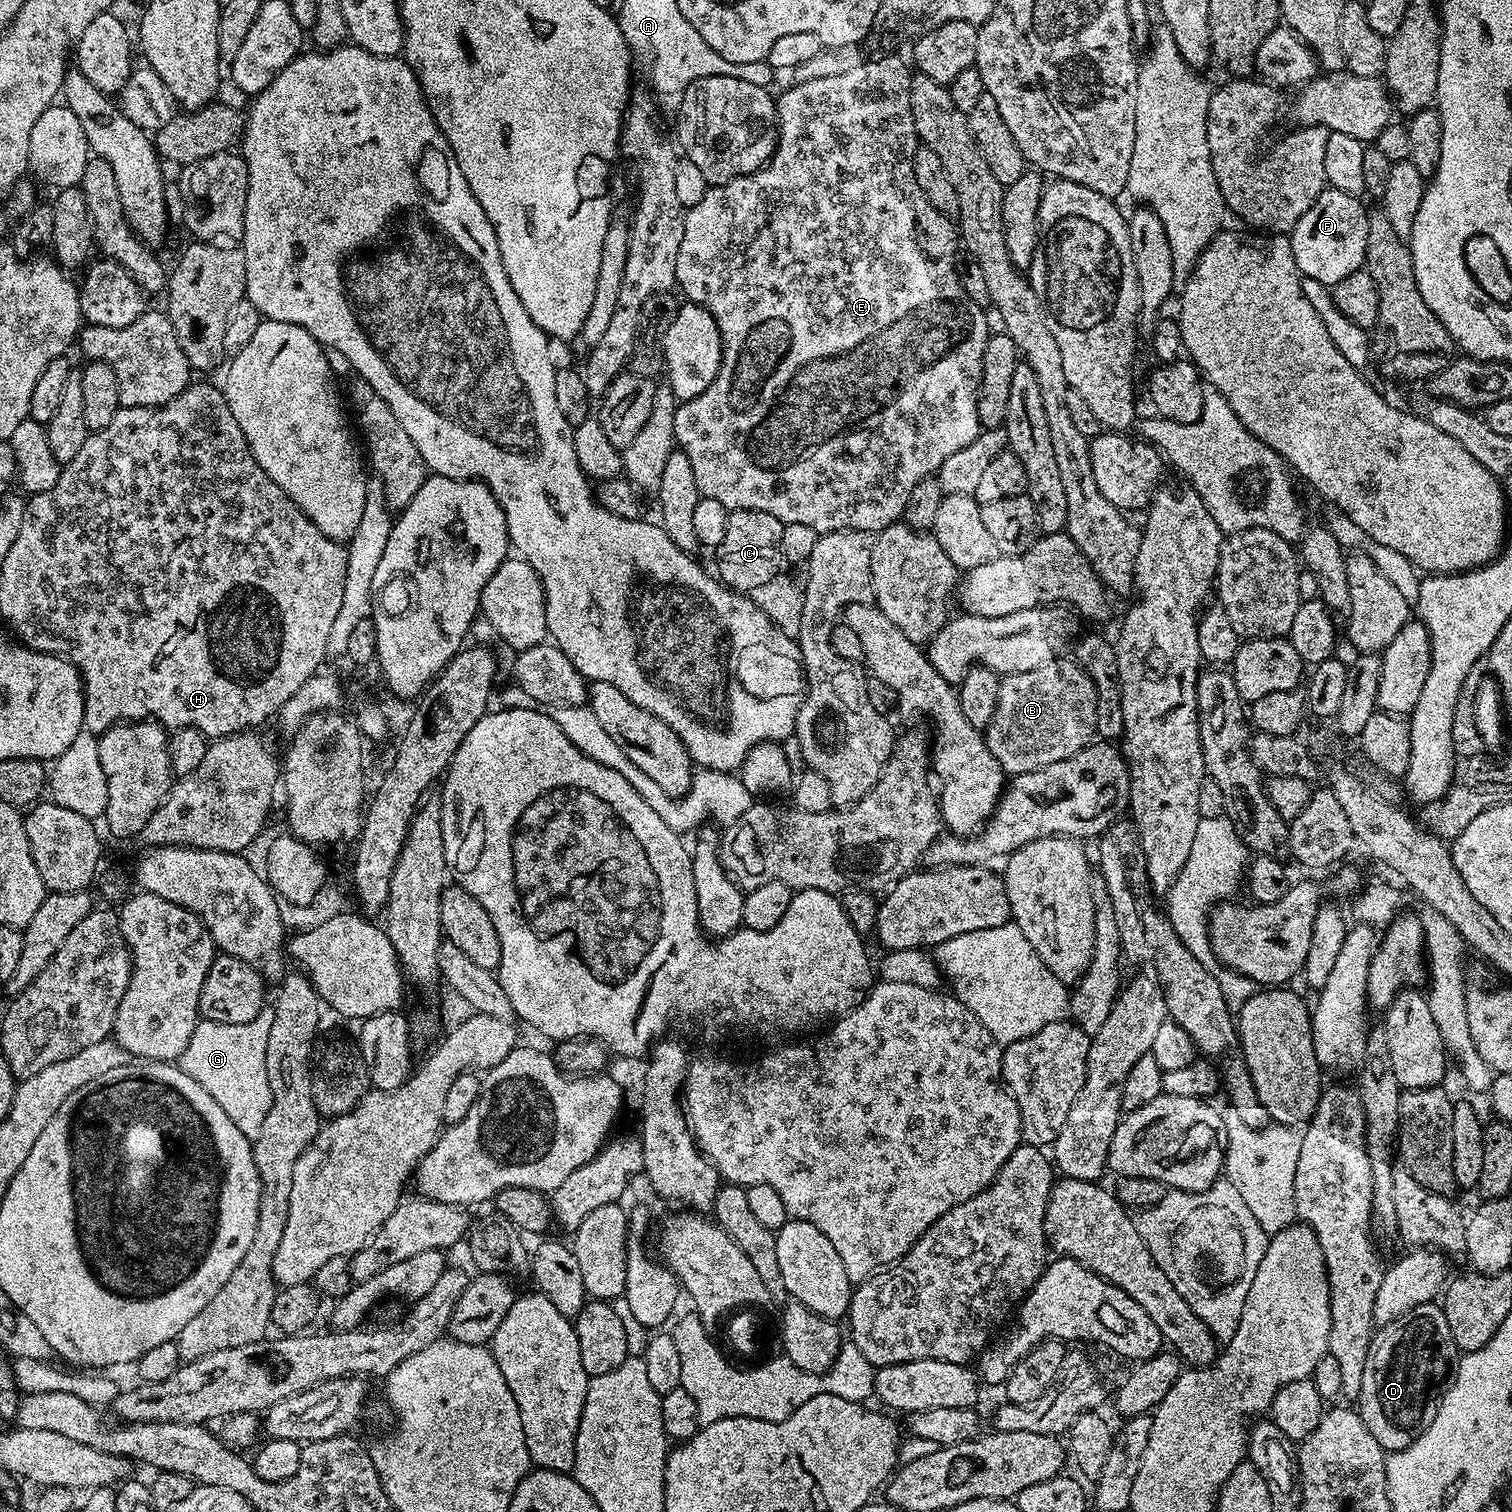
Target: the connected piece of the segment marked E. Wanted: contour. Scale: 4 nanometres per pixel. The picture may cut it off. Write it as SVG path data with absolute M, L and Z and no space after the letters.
M880 56L880 57L878 57L878 58L877 58L877 60L868 60L868 61L866 61L866 62L865 62L865 64L856 64L856 65L854 65L854 66L853 66L853 68L852 68L852 65L851 65L851 66L848 66L848 67L845 67L845 69L844 69L844 71L843 71L843 72L839 72L839 73L838 73L838 74L834 74L834 75L833 75L833 76L831 76L831 77L830 77L830 78L814 78L814 79L813 79L813 80L807 80L807 81L806 81L806 82L802 82L802 83L801 83L801 84L792 84L792 85L791 85L791 86L788 86L788 89L786 89L786 90L785 90L785 92L784 92L784 93L782 93L782 94L781 94L781 96L778 96L778 103L777 103L777 106L776 106L776 114L777 114L777 117L778 117L778 143L777 143L777 146L776 146L776 151L775 151L775 152L773 152L773 153L772 153L772 158L771 158L771 160L769 160L769 161L768 161L768 163L767 163L767 164L765 164L765 165L764 165L764 167L763 167L763 168L761 168L761 169L760 169L760 171L758 171L758 172L752 172L752 173L750 173L750 175L749 175L749 176L740 176L740 177L738 177L738 179L737 179L737 180L731 180L731 181L730 181L730 182L729 182L729 183L728 183L728 184L718 184L718 185L715 185L715 186L712 186L712 187L709 187L709 189L708 189L708 191L707 191L707 192L706 192L706 194L705 194L705 197L704 197L704 198L702 198L702 202L698 202L698 204L697 204L697 205L694 205L694 207L692 207L692 208L689 208L689 209L687 209L687 211L685 211L685 213L684 213L684 229L683 229L683 230L682 230L682 246L678 246L678 258L677 258L677 259L676 259L676 282L677 282L677 285L678 285L678 288L679 288L679 291L680 291L680 292L681 292L681 293L683 293L683 292L682 292L682 291L684 291L684 292L685 292L685 294L686 294L686 295L688 295L688 296L685 296L685 297L687 297L687 299L688 299L688 300L689 300L689 301L691 301L691 303L693 303L693 304L703 304L703 305L704 305L704 307L705 307L705 308L707 308L707 309L708 309L708 312L709 312L709 313L710 313L710 314L711 314L711 315L712 315L712 317L713 317L713 318L714 318L714 322L715 322L715 323L716 323L716 325L717 325L717 326L718 326L718 330L719 330L719 331L720 331L720 344L721 344L721 345L722 345L722 346L723 346L723 348L724 348L724 349L723 349L723 350L722 350L722 358L721 358L721 359L720 359L720 369L719 369L719 370L718 370L718 374L717 374L717 375L716 375L716 381L715 381L715 382L713 382L713 384L711 384L711 386L709 386L709 388L708 388L708 389L706 389L706 391L704 391L704 392L703 392L703 393L702 393L702 394L698 394L698 398L694 398L694 399L693 399L693 400L685 400L685 401L683 401L683 403L681 403L681 404L680 404L680 405L679 405L679 407L677 407L677 409L676 409L676 413L675 413L675 414L674 414L674 440L675 440L675 443L676 443L676 444L677 444L677 445L678 445L678 448L679 448L679 451L682 451L682 452L684 452L684 454L685 454L685 456L686 456L686 458L688 458L688 459L689 459L689 460L690 460L690 466L692 466L692 467L693 467L693 468L694 468L694 482L698 482L698 490L699 490L699 491L700 491L700 495L701 495L701 496L705 496L705 497L706 497L706 498L718 498L718 502L722 502L722 506L726 506L726 507L727 507L727 508L728 508L728 509L730 509L730 510L731 510L731 509L734 509L734 508L741 508L741 509L742 509L742 510L758 510L758 511L759 511L759 512L765 512L765 513L766 513L766 514L774 514L774 518L778 518L778 519L779 519L779 520L781 520L781 522L782 522L782 523L784 523L784 524L801 524L801 525L802 525L802 526L810 526L810 527L811 527L811 528L812 528L812 529L813 529L813 530L814 530L814 531L816 531L816 532L818 532L818 533L821 533L821 534L823 534L823 533L825 533L825 532L846 532L846 531L850 531L850 532L870 532L870 533L873 533L873 534L879 534L879 533L880 533L880 532L881 532L881 530L883 530L883 529L884 529L884 528L888 528L888 527L890 527L890 526L891 526L891 524L895 524L895 523L897 523L897 521L899 521L899 520L900 520L900 519L901 519L901 517L903 517L903 514L904 514L904 511L905 511L905 510L906 510L906 498L907 498L907 497L908 497L908 495L909 495L909 494L910 494L910 490L914 490L914 486L918 486L918 482L922 482L922 481L923 481L923 480L926 480L926 479L929 479L929 477L931 477L931 476L932 476L932 475L933 475L933 474L935 474L935 472L937 472L937 470L939 470L939 469L940 469L940 467L941 467L941 466L942 466L942 462L946 462L946 458L950 458L950 454L958 454L958 450L962 450L962 449L963 449L963 448L965 448L965 447L966 447L966 446L970 446L970 442L974 442L974 438L975 438L975 437L976 437L976 436L977 436L977 434L979 434L979 432L980 432L980 431L981 431L981 430L982 430L982 429L981 429L981 427L980 427L980 419L979 419L979 418L978 418L978 406L977 406L977 405L976 405L976 396L977 396L977 394L979 394L979 392L980 392L980 379L981 379L981 378L982 378L982 354L983 354L983 353L984 353L984 351L985 351L985 350L986 350L986 342L987 342L987 341L988 341L988 338L989 338L989 335L990 335L990 333L989 333L989 330L988 330L988 327L987 327L987 326L986 326L986 318L985 318L985 317L984 317L984 313L985 313L985 309L983 309L983 308L980 308L980 307L979 307L979 306L978 306L978 305L976 305L976 304L975 304L975 302L974 302L974 301L972 301L972 299L971 299L971 298L970 298L970 297L969 297L969 296L968 296L968 295L967 295L967 294L966 294L966 290L965 290L965 289L964 289L964 285L963 285L963 283L962 283L962 276L961 276L961 273L960 273L960 272L959 272L959 271L958 271L958 264L957 264L957 268L956 268L956 264L955 264L955 260L956 260L956 244L957 244L957 248L958 248L958 228L957 228L957 225L956 225L956 224L955 224L955 223L953 223L953 221L952 221L952 224L951 224L951 222L950 222L950 221L948 221L948 220L951 220L951 219L949 219L949 217L948 217L948 216L947 216L947 215L945 215L945 213L943 213L943 212L941 212L941 211L940 211L940 209L939 209L939 207L937 207L937 205L934 205L934 204L931 204L931 203L930 203L930 202L929 202L929 201L928 201L928 199L927 199L927 198L926 198L926 194L922 194L922 186L918 186L918 178L914 178L914 170L913 170L913 169L912 169L912 157L911 157L911 155L910 155L910 150L912 150L912 149L915 149L915 148L916 148L916 147L917 147L917 144L918 144L918 137L917 137L917 135L916 135L916 131L915 131L915 130L914 130L914 118L913 118L913 117L912 117L912 111L911 111L911 110L910 110L910 92L909 92L909 90L908 90L908 81L909 81L909 79L910 79L910 71L909 71L909 72L908 72L908 68L909 68L909 65L908 65L908 64L907 64L907 63L906 63L906 60L905 60L905 64L906 64L906 65L904 65L904 60L903 60L903 58L902 58L902 57L900 57L900 56Z

